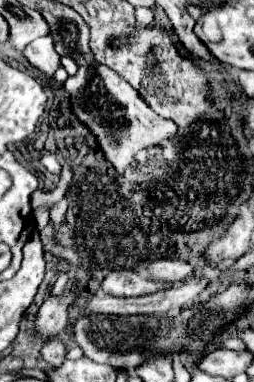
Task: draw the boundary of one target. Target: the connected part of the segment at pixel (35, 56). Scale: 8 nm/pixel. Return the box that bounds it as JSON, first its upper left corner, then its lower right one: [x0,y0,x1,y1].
[24,37,60,75]

